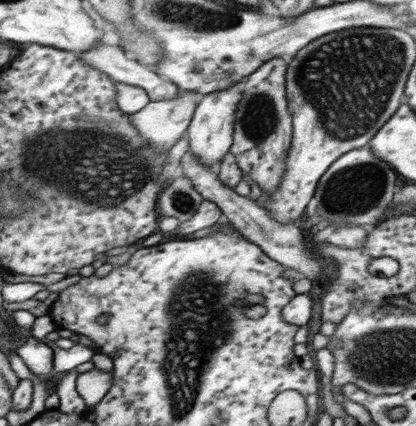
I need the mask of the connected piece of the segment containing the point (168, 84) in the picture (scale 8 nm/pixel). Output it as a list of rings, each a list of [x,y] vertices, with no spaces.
[[[99,43],[97,47],[83,52],[78,57],[87,65],[106,73],[112,81],[146,90],[150,102],[169,101],[180,95],[180,89],[175,83],[158,75],[154,66],[141,65],[136,59],[128,59],[121,47]]]

